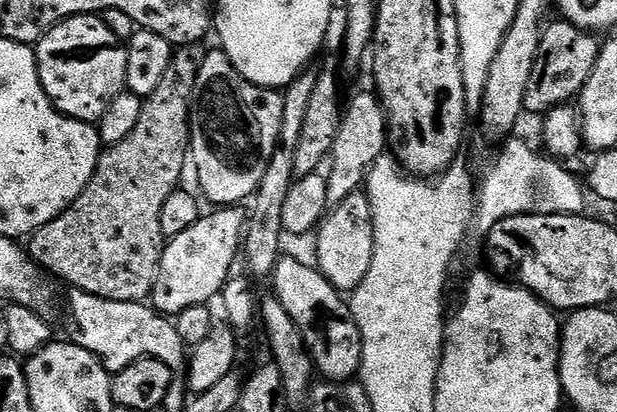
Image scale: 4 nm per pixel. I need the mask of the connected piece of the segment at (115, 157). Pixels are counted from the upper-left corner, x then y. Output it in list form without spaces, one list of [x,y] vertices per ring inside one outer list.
[[[203,43],[181,44],[173,51],[158,90],[143,97],[142,114],[134,134],[122,142],[107,145],[100,153],[100,161],[86,190],[78,194],[76,201],[61,216],[32,233],[26,251],[49,277],[65,280],[69,289],[77,288],[114,302],[139,304],[151,297],[166,243],[162,234],[162,206],[166,198],[181,187],[180,175],[184,172],[184,164],[186,168],[190,160],[190,101],[205,51]]]

